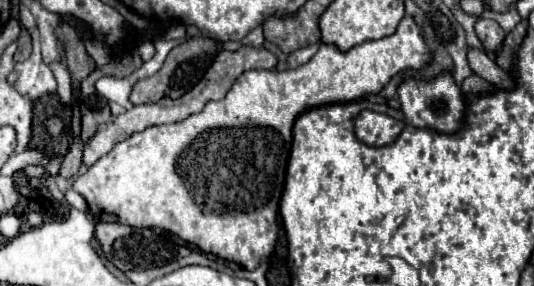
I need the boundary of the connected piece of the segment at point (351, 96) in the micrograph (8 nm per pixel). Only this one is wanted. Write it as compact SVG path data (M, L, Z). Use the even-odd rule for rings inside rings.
M404 16L402 22L398 24L398 30L392 36L386 36L386 38L380 38L380 40L362 42L362 44L350 48L348 52L340 52L334 44L320 44L316 56L310 62L306 62L306 64L302 64L302 66L298 66L294 70L286 70L286 72L276 72L276 70L248 70L248 72L244 72L244 74L240 74L236 78L234 86L228 90L228 94L222 100L210 100L204 106L202 112L192 114L192 116L188 116L182 122L146 128L142 132L132 134L128 140L118 142L112 152L108 152L106 156L102 156L94 166L88 168L86 174L82 174L82 176L78 176L74 180L72 190L76 190L80 196L84 196L84 200L88 202L88 210L92 212L92 216L96 220L102 220L102 216L112 216L120 224L128 224L128 226L134 226L134 228L162 228L166 232L172 232L172 234L180 236L182 240L186 240L190 244L196 244L206 254L214 254L214 256L220 256L224 260L236 262L236 264L244 266L246 270L254 270L264 258L268 258L274 252L274 246L276 246L276 240L278 240L278 222L276 222L276 216L278 216L278 204L280 204L280 196L282 196L282 188L284 188L284 178L286 178L286 166L288 166L288 156L290 156L294 120L302 112L306 112L310 108L328 106L328 104L340 104L340 102L354 102L354 100L358 100L362 96L378 94L390 82L390 78L396 76L398 72L404 72L404 70L420 70L420 68L428 66L430 60L432 60L432 50L428 48L426 40L422 36L420 26L416 24L416 20L412 16Z

